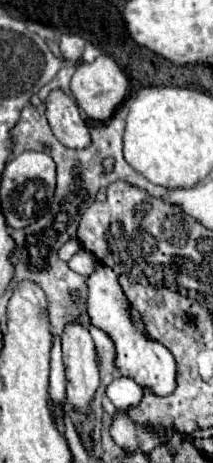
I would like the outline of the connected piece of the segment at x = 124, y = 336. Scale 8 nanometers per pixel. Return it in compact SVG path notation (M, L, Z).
M99 264L87 278L87 316L93 326L103 330L115 344L115 368L133 378L139 386L147 386L155 394L171 394L175 388L175 358L173 354L155 340L149 340L131 320L131 306L123 288L117 282L115 272L109 266Z

